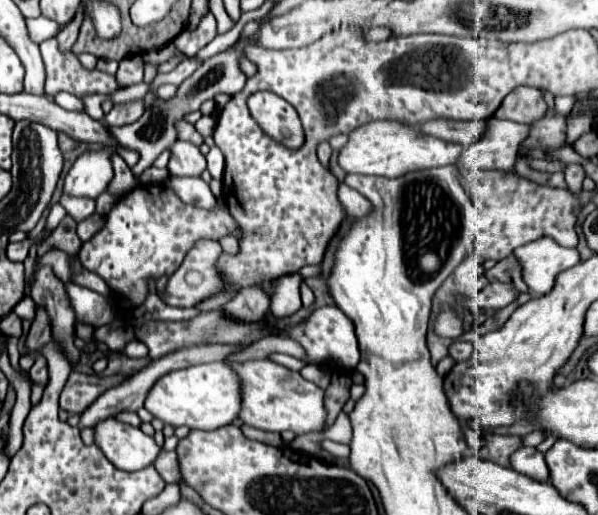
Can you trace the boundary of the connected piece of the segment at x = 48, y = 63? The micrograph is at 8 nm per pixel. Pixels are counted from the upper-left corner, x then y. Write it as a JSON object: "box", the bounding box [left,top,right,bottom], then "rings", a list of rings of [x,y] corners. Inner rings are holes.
{"box":[41,38,121,98],"rings":[[[57,38],[41,42],[41,56],[47,72],[47,94],[71,92],[77,98],[85,98],[89,94],[115,94],[121,88],[115,76],[97,68],[87,70],[73,52],[61,52]]]}

